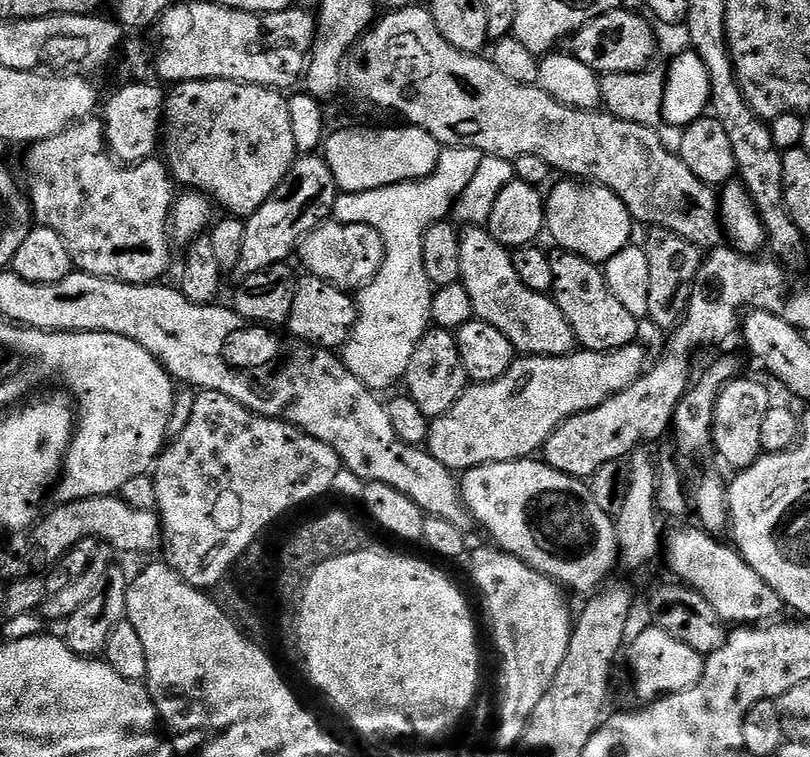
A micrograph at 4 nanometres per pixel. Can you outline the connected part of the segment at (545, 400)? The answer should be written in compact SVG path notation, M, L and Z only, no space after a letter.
M637 342L609 352L573 350L567 356L521 355L510 366L510 370L502 374L502 378L494 378L494 382L489 384L472 384L465 388L458 402L454 402L454 406L450 406L446 414L435 417L429 423L426 451L438 458L438 462L442 462L442 466L446 466L453 474L463 474L468 469L483 464L535 457L562 422L566 422L574 414L602 406L602 402L626 390L626 386L638 382L638 378L650 364L648 352L642 344Z

